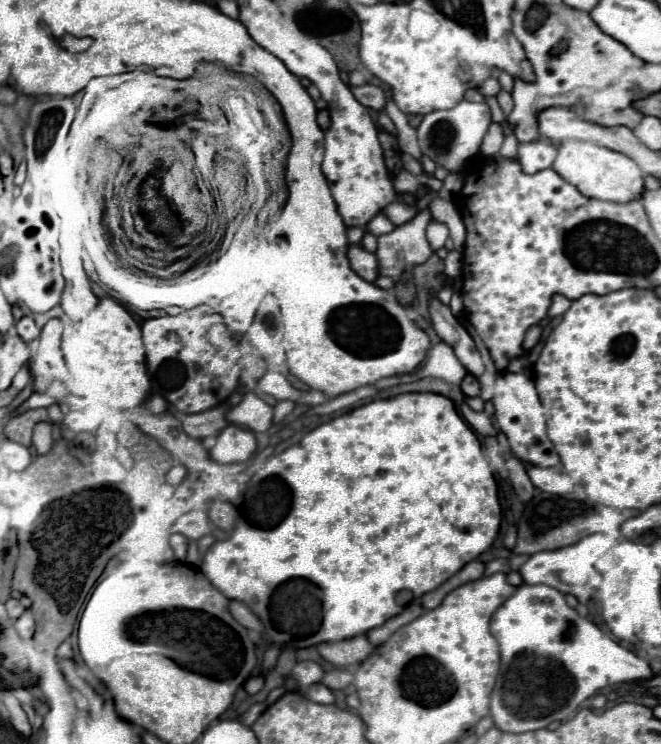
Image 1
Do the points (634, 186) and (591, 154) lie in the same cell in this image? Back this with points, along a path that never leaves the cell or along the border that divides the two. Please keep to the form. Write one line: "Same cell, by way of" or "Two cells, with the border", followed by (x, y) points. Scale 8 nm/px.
Same cell, by way of (616, 165)

